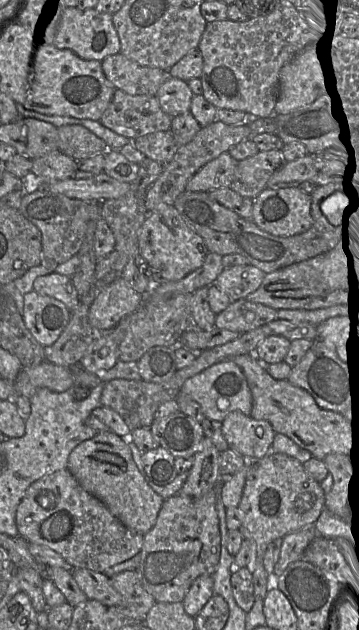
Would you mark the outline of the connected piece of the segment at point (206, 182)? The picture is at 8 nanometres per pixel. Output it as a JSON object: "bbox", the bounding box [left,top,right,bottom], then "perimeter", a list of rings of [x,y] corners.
{"bbox":[186,152,238,192],"perimeter":[[[224,152],[202,166],[188,181],[186,191],[208,192],[212,189],[229,188],[234,180],[238,160]]]}

